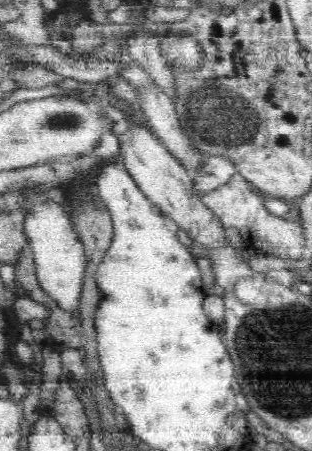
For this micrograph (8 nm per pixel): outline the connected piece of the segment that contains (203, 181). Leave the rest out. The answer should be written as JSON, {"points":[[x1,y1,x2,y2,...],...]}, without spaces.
{"points":[[217,153,208,161,208,173,193,176,197,189,205,194,227,184,238,173,236,161,230,155]]}

